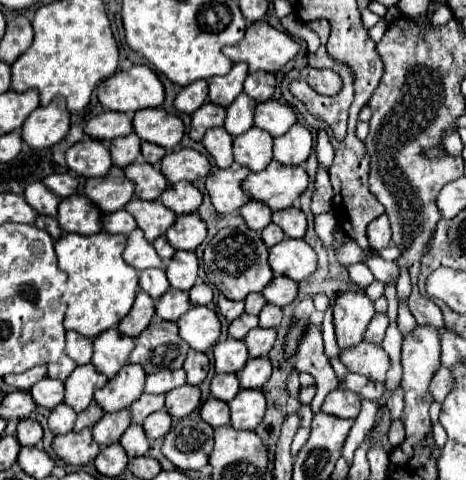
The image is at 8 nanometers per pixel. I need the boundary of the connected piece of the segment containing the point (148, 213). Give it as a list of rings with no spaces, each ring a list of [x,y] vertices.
[[[133,198],[125,210],[137,220],[137,226],[145,232],[145,238],[149,242],[153,242],[155,238],[159,238],[161,234],[165,234],[169,230],[169,226],[173,226],[175,222],[175,214],[173,210],[165,208],[159,200],[139,200]]]

